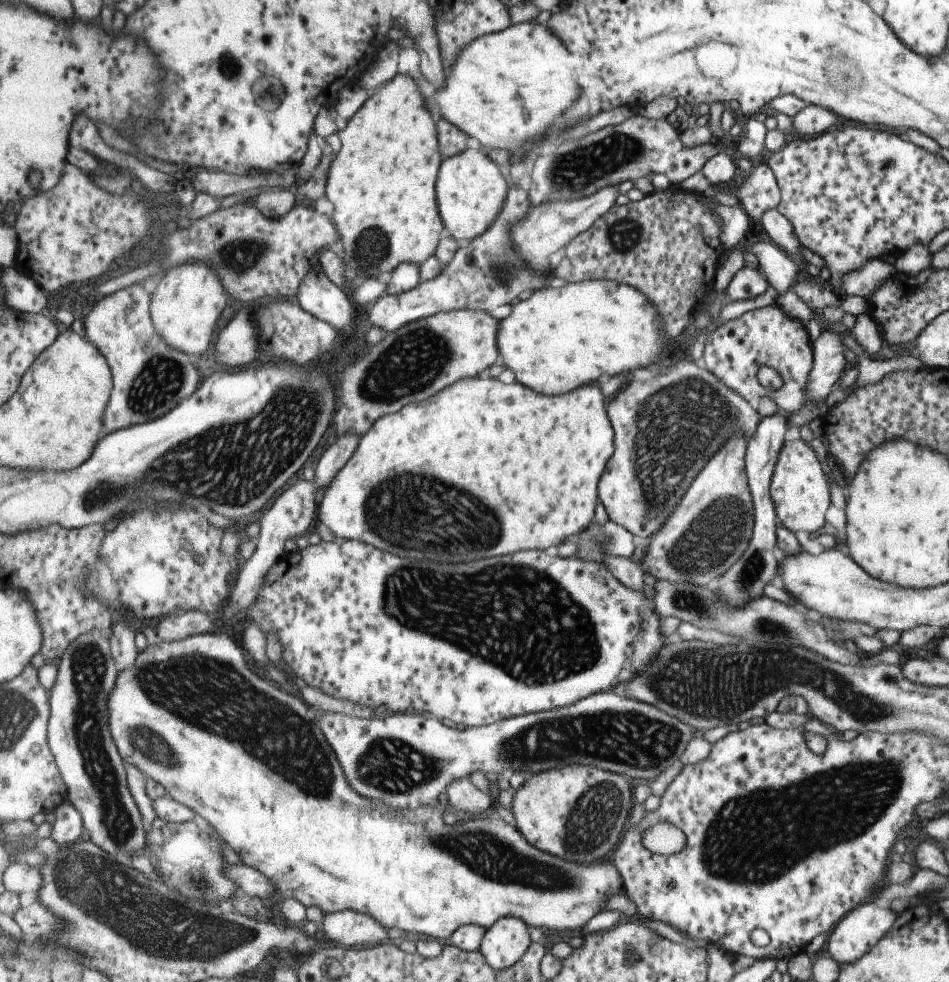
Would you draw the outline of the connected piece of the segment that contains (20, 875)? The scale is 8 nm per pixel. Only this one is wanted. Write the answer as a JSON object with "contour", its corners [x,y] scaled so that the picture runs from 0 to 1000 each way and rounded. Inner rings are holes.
{"contour":[[[13,878],[5,887],[4,901],[7,907],[18,907],[20,910],[26,910],[26,908],[33,910],[35,908],[41,912],[46,901],[46,890],[41,883]]]}

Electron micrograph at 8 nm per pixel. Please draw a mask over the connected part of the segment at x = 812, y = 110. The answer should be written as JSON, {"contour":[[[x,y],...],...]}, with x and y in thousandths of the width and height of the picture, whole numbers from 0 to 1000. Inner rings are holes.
{"contour":[[[850,107],[835,120],[835,129],[841,142],[869,134],[876,126],[880,126],[880,117],[861,107]]]}

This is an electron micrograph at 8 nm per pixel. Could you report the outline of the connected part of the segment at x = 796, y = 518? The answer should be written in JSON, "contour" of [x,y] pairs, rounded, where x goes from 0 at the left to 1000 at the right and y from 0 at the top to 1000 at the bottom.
{"contour":[[[844,447],[826,449],[813,479],[810,496],[822,536],[835,543],[845,540],[850,544],[867,536],[868,523],[876,510],[875,483],[868,474],[859,465],[852,452]]]}

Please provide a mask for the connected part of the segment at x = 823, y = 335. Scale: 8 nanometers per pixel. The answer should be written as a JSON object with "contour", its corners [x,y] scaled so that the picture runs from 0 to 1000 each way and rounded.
{"contour":[[[878,336],[865,338],[856,349],[856,374],[851,379],[849,409],[838,421],[827,422],[830,426],[830,436],[842,436],[850,429],[861,426],[862,411],[869,408],[895,373],[890,369],[893,355],[886,347],[886,341]]]}

